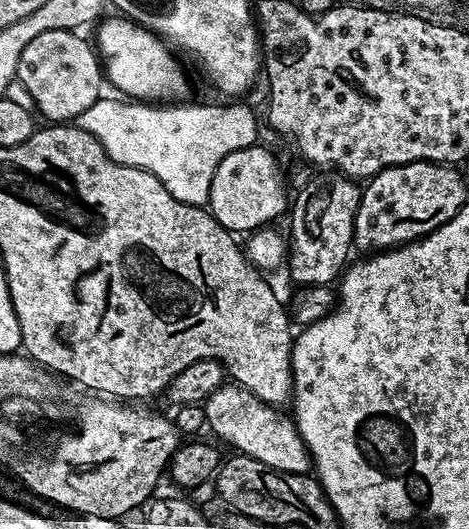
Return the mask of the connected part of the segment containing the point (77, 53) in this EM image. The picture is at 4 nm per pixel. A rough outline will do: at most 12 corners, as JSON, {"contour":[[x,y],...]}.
{"contour":[[40,32],[16,81],[50,124],[70,124],[103,93],[95,47]]}

